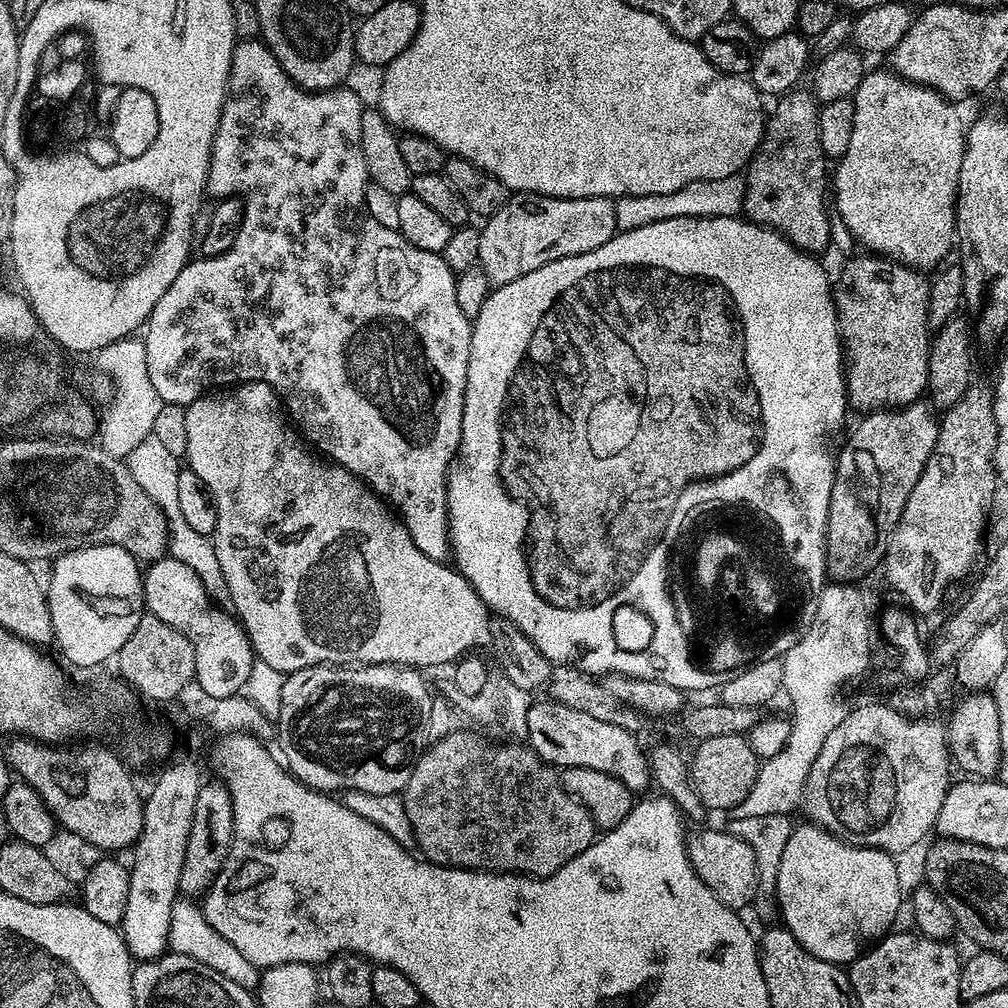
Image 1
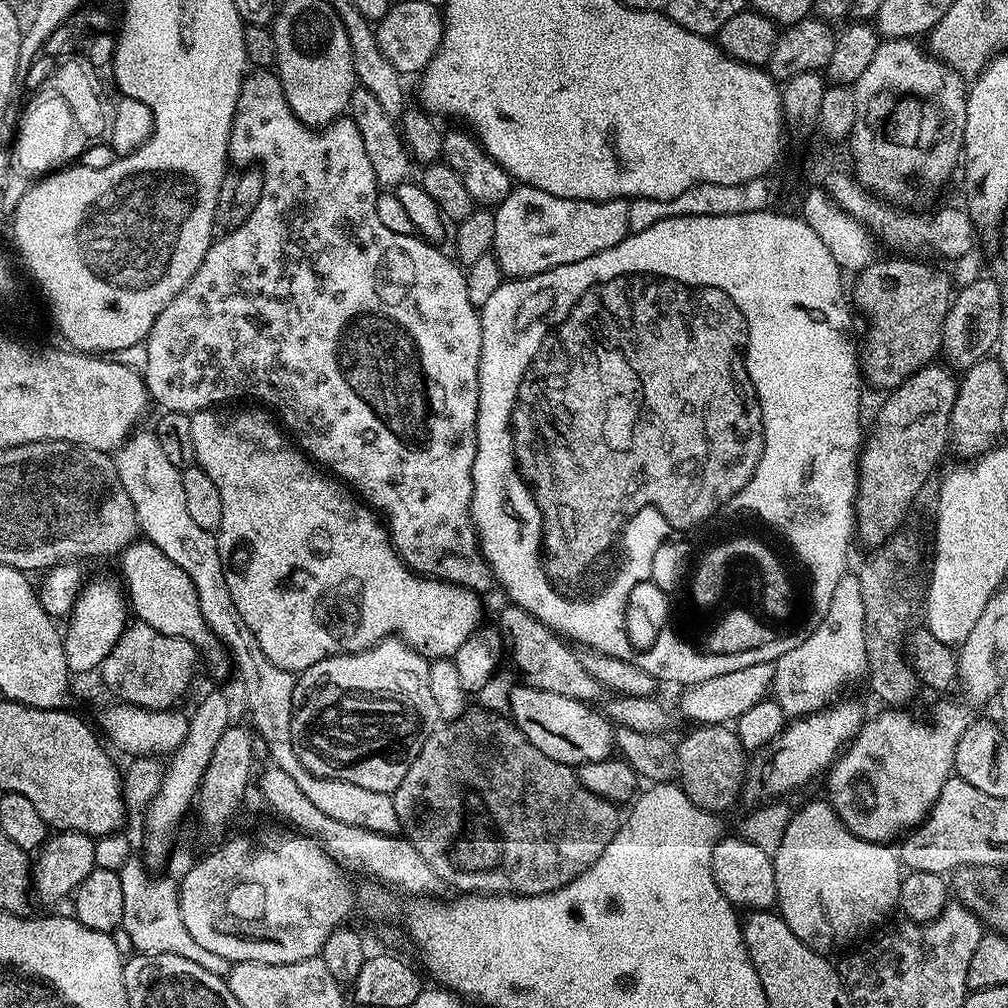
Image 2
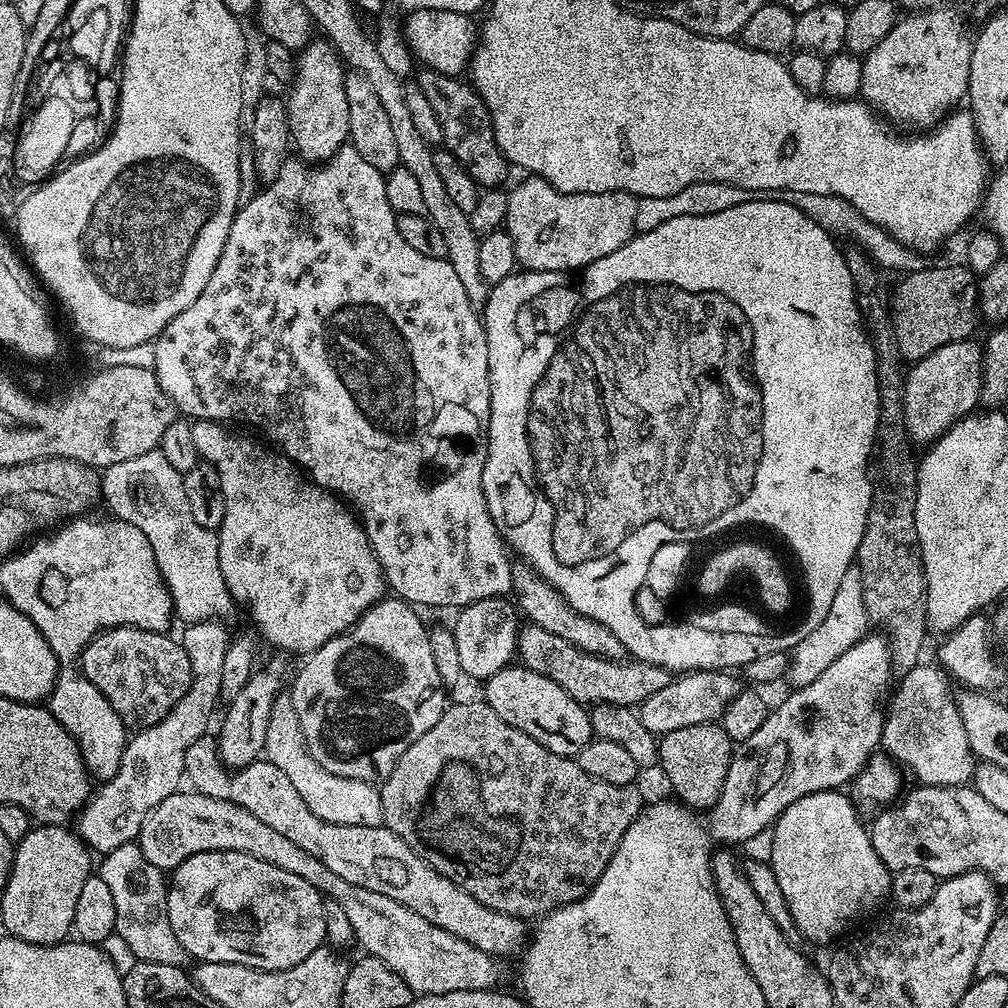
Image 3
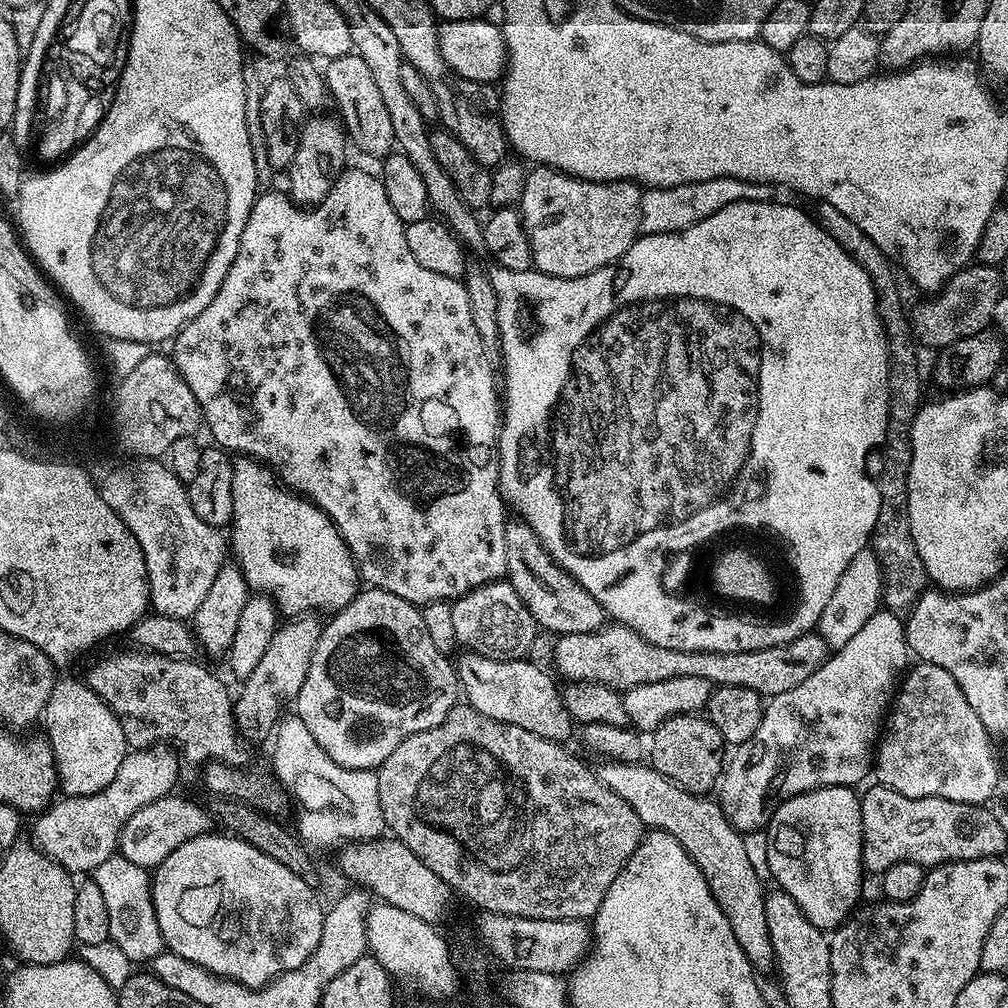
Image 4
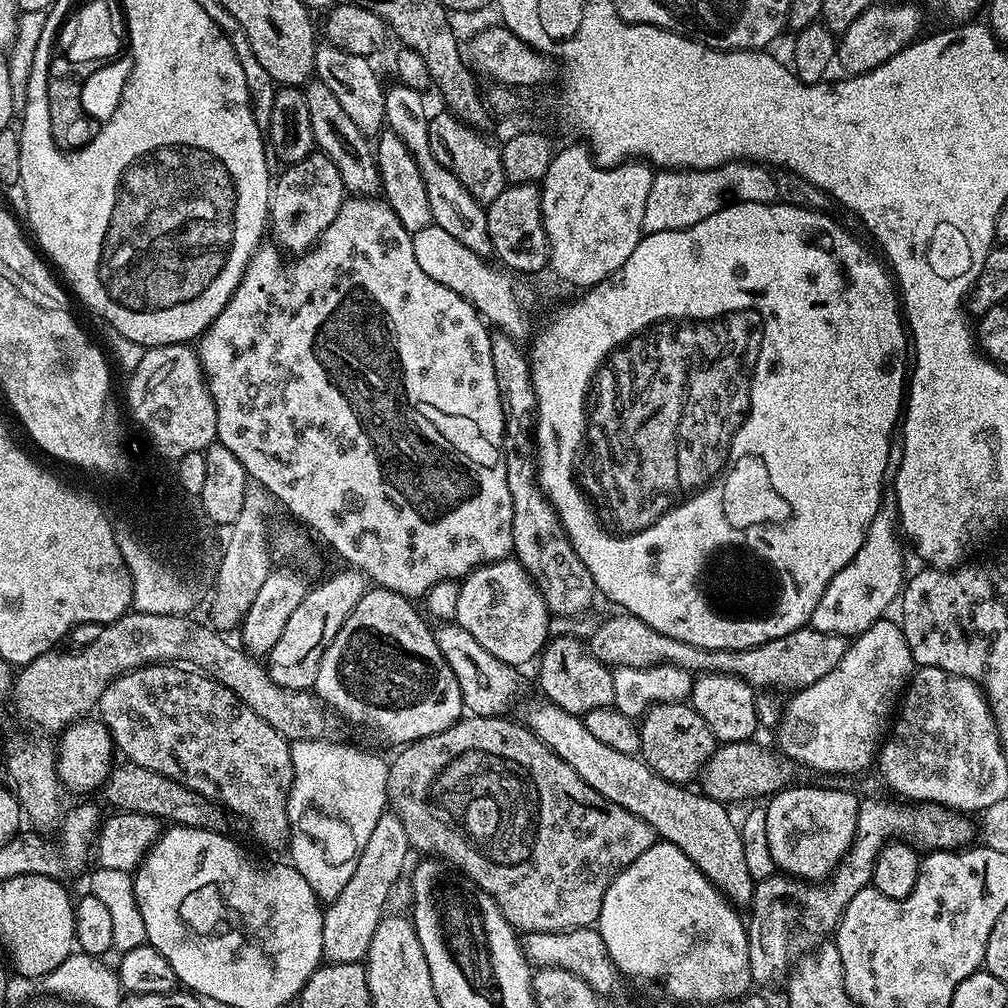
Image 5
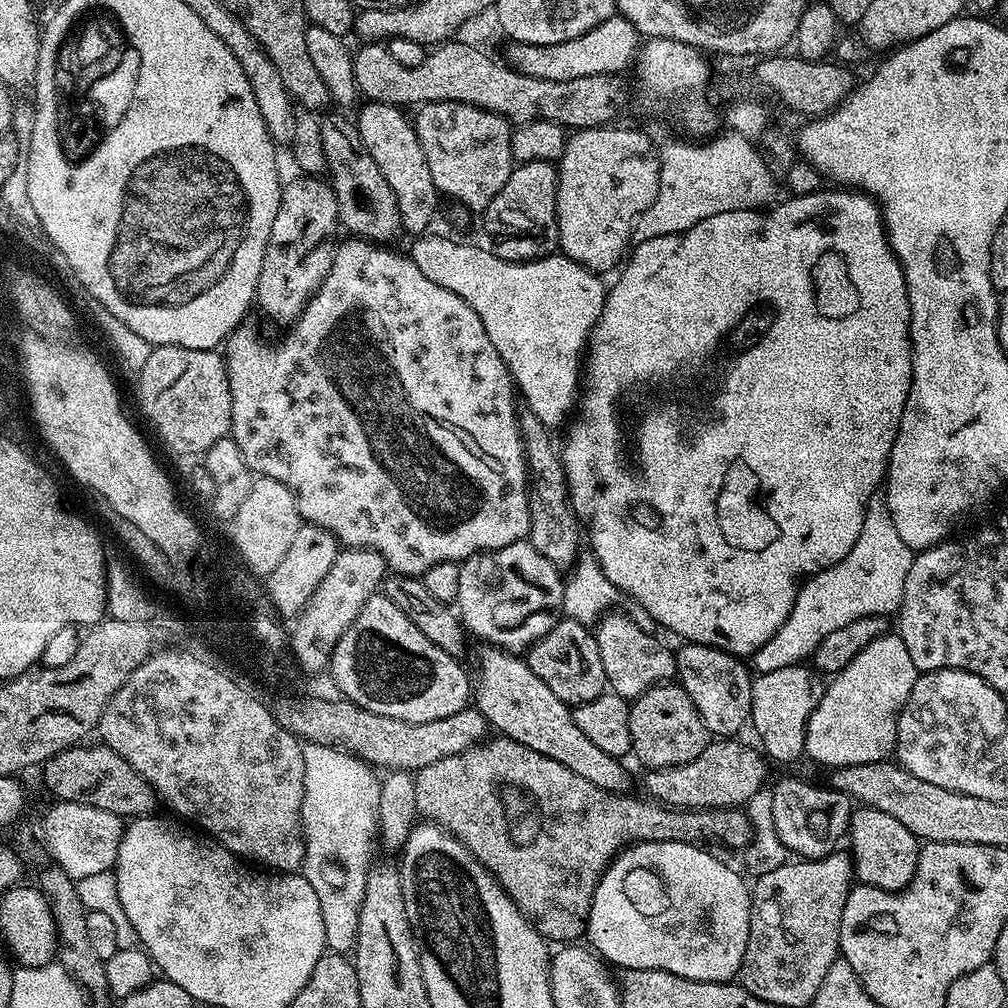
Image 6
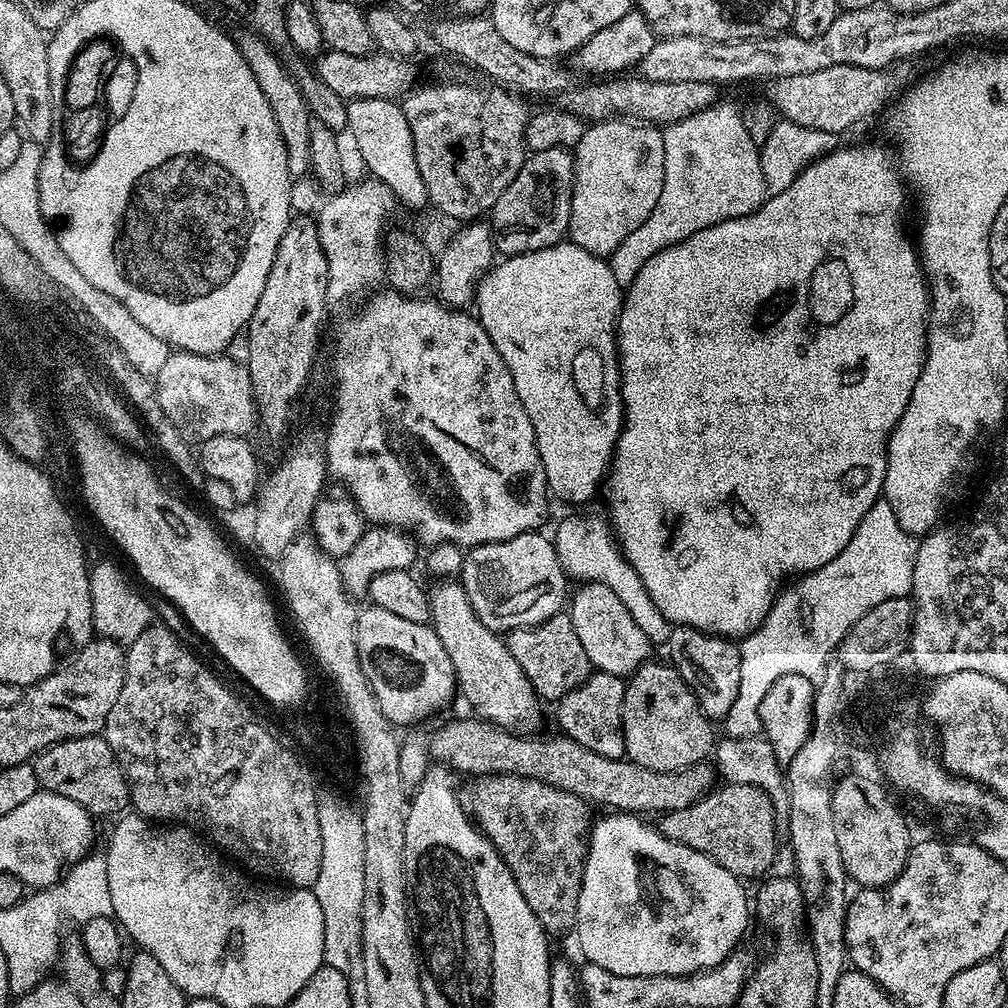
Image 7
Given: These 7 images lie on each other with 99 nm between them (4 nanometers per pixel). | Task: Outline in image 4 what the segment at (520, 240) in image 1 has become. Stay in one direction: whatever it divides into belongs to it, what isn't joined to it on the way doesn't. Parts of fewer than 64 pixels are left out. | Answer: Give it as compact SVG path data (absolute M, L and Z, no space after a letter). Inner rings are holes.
M533 167L528 172L526 190L522 190L522 198L518 205L520 217L524 219L524 229L530 238L533 269L544 272L547 276L578 278L616 263L638 239L641 191L641 185L634 184L631 180L594 182L568 176L558 168Z

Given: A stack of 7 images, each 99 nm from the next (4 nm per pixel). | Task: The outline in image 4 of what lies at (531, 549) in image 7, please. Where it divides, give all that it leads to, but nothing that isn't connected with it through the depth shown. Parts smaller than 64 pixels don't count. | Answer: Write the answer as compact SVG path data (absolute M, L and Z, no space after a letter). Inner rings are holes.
M507 579L478 586L464 596L457 596L451 605L454 634L461 649L495 660L519 660L529 655L538 625L530 610L526 610L522 598L514 594L514 586Z

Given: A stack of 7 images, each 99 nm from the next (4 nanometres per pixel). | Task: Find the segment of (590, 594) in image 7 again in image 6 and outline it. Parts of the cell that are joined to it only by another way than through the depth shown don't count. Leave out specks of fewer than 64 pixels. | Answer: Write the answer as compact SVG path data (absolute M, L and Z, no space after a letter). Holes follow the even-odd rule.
M617 610L605 611L594 628L594 635L605 670L607 687L623 700L637 700L653 684L667 684L677 679L676 653L670 647L656 644L651 631L639 628L631 615L624 616Z

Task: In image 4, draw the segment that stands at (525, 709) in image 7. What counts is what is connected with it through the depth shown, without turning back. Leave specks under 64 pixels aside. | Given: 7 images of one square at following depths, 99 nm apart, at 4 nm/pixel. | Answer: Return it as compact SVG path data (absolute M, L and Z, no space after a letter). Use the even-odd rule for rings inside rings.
M604 762L595 769L596 777L618 798L625 800L638 814L638 818L644 823L645 829L665 832L675 838L686 850L686 854L698 866L702 878L712 891L712 897L718 902L722 914L726 914L726 922L730 922L730 930L734 930L734 938L738 938L738 946L742 946L742 954L752 963L757 973L773 971L774 957L772 955L772 939L770 930L766 922L766 895L765 881L760 880L757 874L754 874L753 864L749 863L749 856L746 855L746 846L744 845L744 836L728 821L726 814L721 810L719 803L708 796L695 796L686 790L682 790L674 782L670 782L658 770L649 766L647 763L639 764L614 764Z

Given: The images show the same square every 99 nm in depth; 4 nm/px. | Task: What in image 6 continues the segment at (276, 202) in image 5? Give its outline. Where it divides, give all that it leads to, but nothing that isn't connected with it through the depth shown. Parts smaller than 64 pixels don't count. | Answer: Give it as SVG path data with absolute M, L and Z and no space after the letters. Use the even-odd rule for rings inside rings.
M300 178L292 185L285 187L280 194L278 218L274 218L274 227L270 230L270 242L266 246L266 254L262 258L262 274L256 287L255 303L272 320L283 326L291 325L304 312L306 305L312 301L324 284L324 279L332 269L334 244L332 235L338 231L338 202L331 183L324 178Z

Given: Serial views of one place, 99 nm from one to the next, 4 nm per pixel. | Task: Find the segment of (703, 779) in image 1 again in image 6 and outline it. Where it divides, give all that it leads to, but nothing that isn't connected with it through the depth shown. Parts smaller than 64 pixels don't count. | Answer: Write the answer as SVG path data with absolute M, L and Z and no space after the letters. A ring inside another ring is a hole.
M676 682L653 684L650 690L631 701L628 717L632 752L648 770L694 762L710 742L708 727L702 722L694 702L690 702L686 690Z

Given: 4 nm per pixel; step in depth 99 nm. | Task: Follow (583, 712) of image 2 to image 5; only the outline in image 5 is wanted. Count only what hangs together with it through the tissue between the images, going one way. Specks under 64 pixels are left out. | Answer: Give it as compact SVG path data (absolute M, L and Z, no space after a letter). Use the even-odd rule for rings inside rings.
M440 622L434 631L442 658L446 658L450 670L454 670L454 678L458 678L458 690L462 690L465 709L474 716L504 716L508 703L520 692L517 669L494 658L490 650L478 646L474 634L470 634L470 630L462 630L458 623Z

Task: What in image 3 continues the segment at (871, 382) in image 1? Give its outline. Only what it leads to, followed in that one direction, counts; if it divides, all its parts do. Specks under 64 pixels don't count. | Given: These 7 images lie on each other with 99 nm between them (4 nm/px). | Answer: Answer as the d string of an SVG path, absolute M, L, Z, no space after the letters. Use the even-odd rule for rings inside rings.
M926 266L917 272L907 273L890 296L896 327L896 341L901 357L915 362L934 354L938 346L969 339L978 321L980 289L974 273L966 266L960 268L932 268Z

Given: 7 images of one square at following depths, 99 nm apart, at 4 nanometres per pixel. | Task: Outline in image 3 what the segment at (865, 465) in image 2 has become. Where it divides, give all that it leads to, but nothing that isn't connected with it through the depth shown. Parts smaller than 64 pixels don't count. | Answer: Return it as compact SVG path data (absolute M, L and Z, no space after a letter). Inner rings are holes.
M969 338L938 346L934 354L915 361L904 381L904 428L913 445L930 446L963 416L973 415L980 404L984 350Z

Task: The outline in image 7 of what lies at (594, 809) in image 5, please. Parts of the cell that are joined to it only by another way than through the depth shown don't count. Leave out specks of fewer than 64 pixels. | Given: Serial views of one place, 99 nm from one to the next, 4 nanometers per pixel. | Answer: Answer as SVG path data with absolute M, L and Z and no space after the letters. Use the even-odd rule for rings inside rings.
M511 772L481 776L475 784L472 804L470 800L471 815L484 837L495 846L506 862L510 874L514 874L514 882L518 882L518 890L522 890L522 898L526 898L526 906L534 910L545 932L571 933L576 926L578 894L582 890L584 859L588 853L588 833L594 823L589 801L541 780L516 776ZM731 782L723 786L725 788L713 787L682 810L663 813L658 821L659 830L666 838L706 854L706 858L730 870L730 874L741 878L763 877L763 872L776 860L778 811L770 796L758 786Z

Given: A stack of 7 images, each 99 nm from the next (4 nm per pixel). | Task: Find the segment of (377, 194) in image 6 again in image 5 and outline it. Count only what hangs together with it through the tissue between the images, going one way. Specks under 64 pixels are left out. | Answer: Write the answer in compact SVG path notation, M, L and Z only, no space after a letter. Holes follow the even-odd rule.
M313 79L305 85L304 93L315 147L334 162L342 177L345 191L360 198L375 197L380 192L380 171L377 169L375 155L367 136L347 117L346 110L339 105L338 98L327 89L325 83Z

